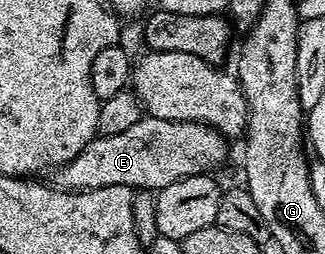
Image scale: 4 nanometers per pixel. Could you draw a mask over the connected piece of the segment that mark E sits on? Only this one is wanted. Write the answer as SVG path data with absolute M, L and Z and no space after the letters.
M144 117L140 121L136 121L136 125L124 129L124 133L116 133L115 135L98 135L91 143L84 145L84 149L80 149L80 153L76 153L76 157L71 163L65 163L64 166L57 168L57 170L53 172L52 178L55 179L53 182L63 191L91 191L92 189L100 189L101 187L107 187L108 185L124 185L131 189L145 189L157 193L161 191L163 187L172 185L172 181L180 181L189 175L200 175L213 172L215 170L213 167L220 166L226 159L226 143L228 143L227 136L221 135L216 128L209 127L206 123L193 123L192 121L184 121L181 123L180 121L172 121L171 119L152 119Z

